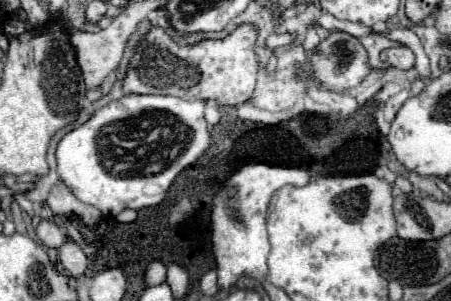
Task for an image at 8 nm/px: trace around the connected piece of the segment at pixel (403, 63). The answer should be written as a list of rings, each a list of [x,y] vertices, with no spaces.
[[[409,47],[387,49],[387,51],[383,51],[381,59],[389,61],[391,67],[397,67],[397,69],[413,69],[413,65],[415,65],[415,55]]]

